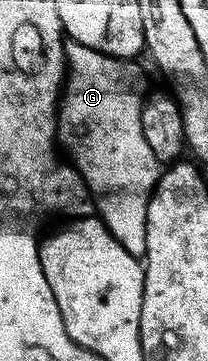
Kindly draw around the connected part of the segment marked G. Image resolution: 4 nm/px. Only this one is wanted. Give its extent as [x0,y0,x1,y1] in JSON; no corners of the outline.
[56,39,159,259]

